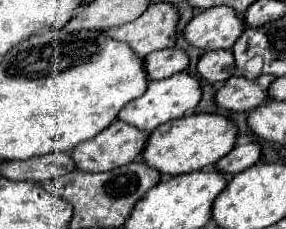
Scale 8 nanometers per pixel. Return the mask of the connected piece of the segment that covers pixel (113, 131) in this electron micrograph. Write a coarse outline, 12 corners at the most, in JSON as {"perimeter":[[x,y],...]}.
{"perimeter":[[114,120],[72,150],[76,170],[106,172],[140,156],[146,132]]}

